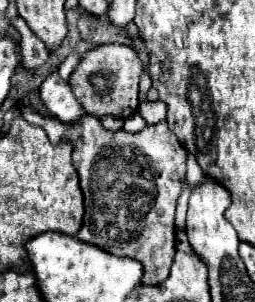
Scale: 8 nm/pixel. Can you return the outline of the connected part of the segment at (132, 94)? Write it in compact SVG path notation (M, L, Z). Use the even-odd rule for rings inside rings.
M102 44L88 50L76 70L70 76L72 92L84 110L92 116L112 114L114 118L128 118L138 110L138 78L142 72L148 72L148 66L140 62L138 54L124 44ZM112 98L112 100L108 100Z

